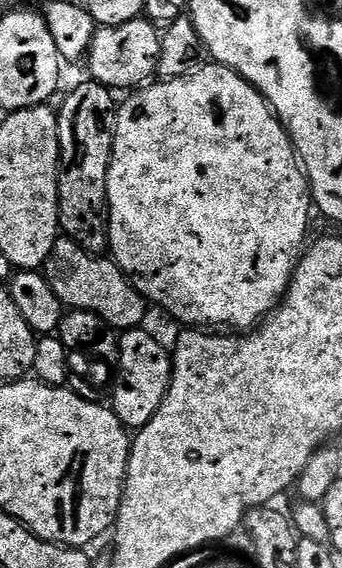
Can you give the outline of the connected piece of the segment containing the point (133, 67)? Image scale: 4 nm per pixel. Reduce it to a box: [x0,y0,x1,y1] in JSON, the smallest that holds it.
[85,16,163,92]

